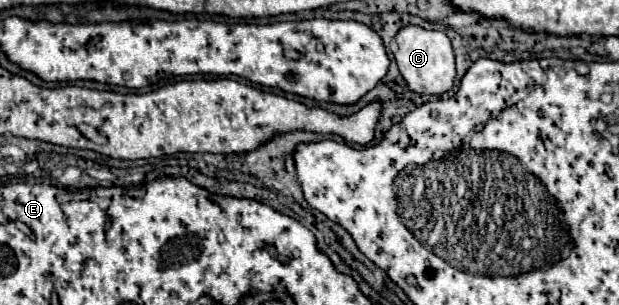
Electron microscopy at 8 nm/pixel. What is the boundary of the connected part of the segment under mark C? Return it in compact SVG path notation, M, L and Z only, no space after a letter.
M402 27L396 35L398 51L394 59L398 63L398 71L406 81L406 87L418 95L442 95L452 89L456 69L454 69L454 51L450 39L442 31L428 31L422 27Z

